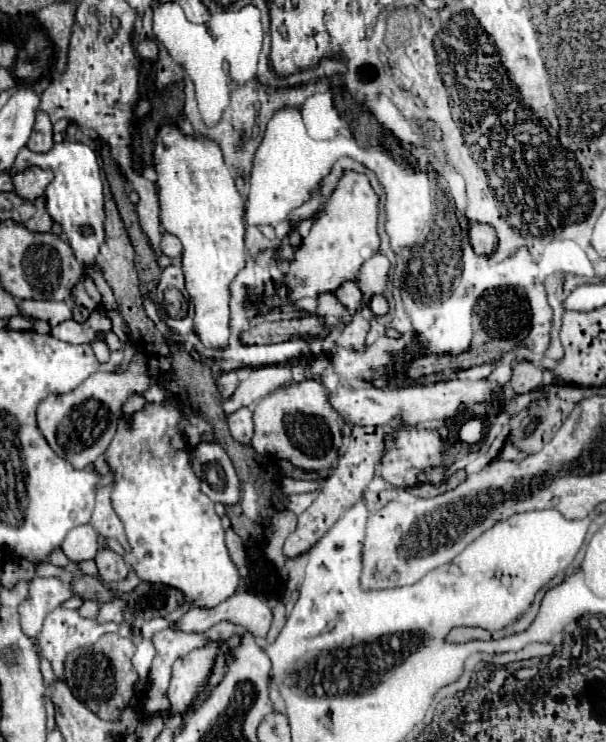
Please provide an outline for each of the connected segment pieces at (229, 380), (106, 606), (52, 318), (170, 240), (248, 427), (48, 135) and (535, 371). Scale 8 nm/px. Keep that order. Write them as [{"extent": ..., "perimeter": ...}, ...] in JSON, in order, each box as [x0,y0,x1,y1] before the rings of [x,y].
[{"extent":[217,371,237,399],"perimeter":[[[229,371],[229,373],[223,373],[217,377],[217,387],[219,387],[219,393],[221,393],[221,399],[227,399],[233,395],[233,391],[237,389],[237,373],[235,371]]]},{"extent":[97,597,129,623],"perimeter":[[[115,597],[115,599],[107,601],[107,603],[103,603],[103,607],[101,607],[97,619],[99,619],[101,623],[105,623],[105,621],[123,623],[123,621],[125,621],[125,613],[127,613],[127,607],[129,607],[129,603],[127,603],[125,599]]]},{"extent":[19,301,73,327],"perimeter":[[[21,301],[19,303],[25,317],[47,321],[51,327],[57,327],[63,321],[73,319],[73,305],[69,301]]]},{"extent":[161,233,181,259],"perimeter":[[[163,233],[163,239],[161,239],[161,251],[163,255],[169,255],[173,259],[177,259],[181,255],[181,243],[175,235],[169,235],[169,233]]]},{"extent":[227,407,253,445],"perimeter":[[[247,407],[237,409],[235,413],[231,413],[227,417],[227,423],[229,423],[229,431],[231,431],[231,435],[233,435],[235,441],[239,441],[243,445],[249,445],[251,443],[251,437],[253,437],[251,409],[247,409]]]},{"extent":[27,111,53,153],"perimeter":[[[37,111],[33,133],[27,141],[27,147],[35,153],[45,153],[53,147],[53,133],[51,133],[51,121],[43,111]]]},{"extent":[511,361,543,393],"perimeter":[[[521,361],[513,369],[511,387],[515,393],[527,393],[541,387],[541,381],[543,381],[543,369],[529,361]]]}]

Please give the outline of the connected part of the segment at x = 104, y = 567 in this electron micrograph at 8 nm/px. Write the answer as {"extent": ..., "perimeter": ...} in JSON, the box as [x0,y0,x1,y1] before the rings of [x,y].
{"extent":[95,549,129,583],"perimeter":[[[99,549],[97,557],[95,557],[95,563],[99,567],[101,579],[105,579],[107,583],[117,583],[117,581],[127,579],[129,569],[127,569],[123,557],[117,555],[115,551],[111,551],[111,549]]]}

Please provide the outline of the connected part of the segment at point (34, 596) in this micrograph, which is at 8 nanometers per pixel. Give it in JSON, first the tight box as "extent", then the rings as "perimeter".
{"extent":[19,577,71,683],"perimeter":[[[35,577],[29,585],[29,599],[25,599],[25,603],[21,603],[19,607],[21,629],[25,631],[25,635],[29,635],[29,639],[37,643],[37,655],[41,659],[41,673],[45,683],[53,683],[55,675],[53,675],[53,669],[49,667],[49,661],[41,655],[41,649],[39,649],[41,623],[45,621],[45,615],[49,615],[49,611],[59,607],[69,597],[71,597],[71,591],[65,589],[59,579]]]}

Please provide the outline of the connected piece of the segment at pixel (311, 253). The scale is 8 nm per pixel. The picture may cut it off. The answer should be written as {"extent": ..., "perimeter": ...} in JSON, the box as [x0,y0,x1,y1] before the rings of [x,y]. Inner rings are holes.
{"extent":[245,171,381,315],"perimeter":[[[345,171],[329,199],[317,211],[315,221],[311,225],[309,235],[295,247],[293,261],[289,263],[289,271],[283,275],[281,283],[273,283],[273,293],[263,293],[261,297],[253,295],[253,303],[245,303],[245,307],[253,307],[257,315],[265,313],[289,313],[299,311],[297,303],[303,297],[317,299],[321,293],[335,293],[345,281],[355,281],[359,277],[363,259],[363,249],[373,245],[373,253],[381,253],[379,239],[379,195],[371,187],[365,173]],[[279,289],[287,289],[287,295],[281,295]]]}

